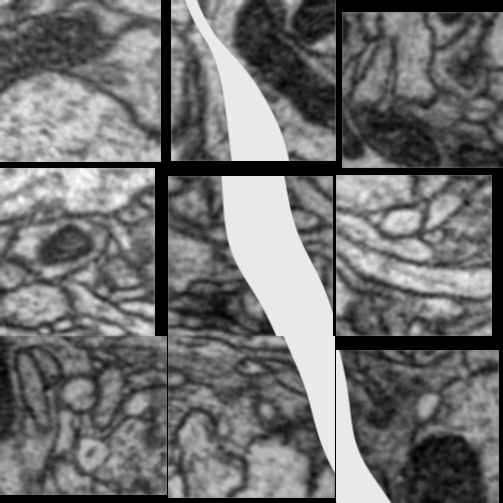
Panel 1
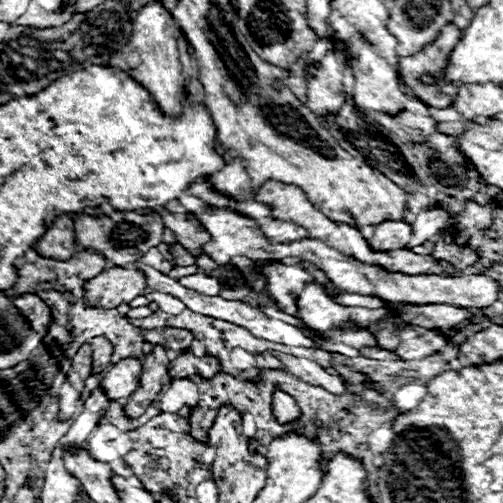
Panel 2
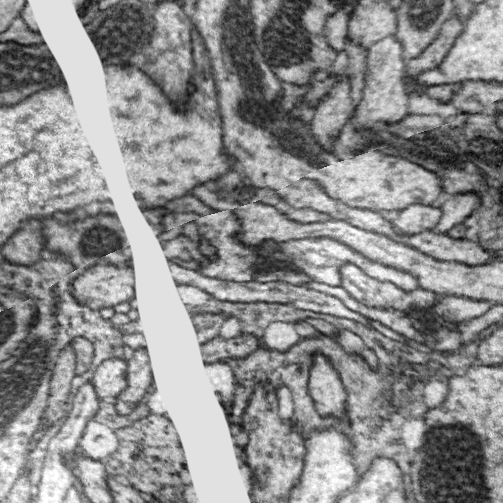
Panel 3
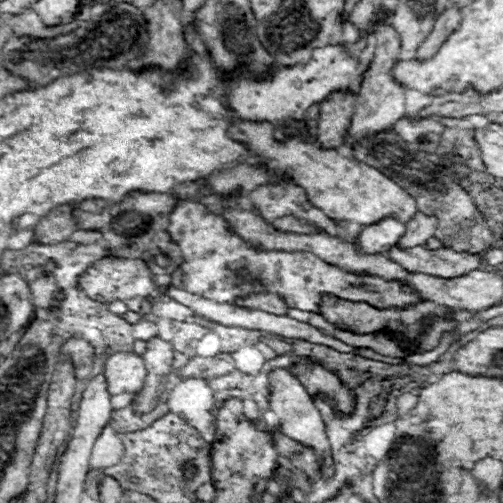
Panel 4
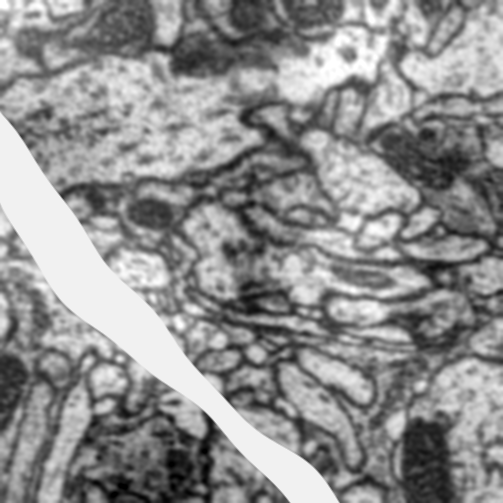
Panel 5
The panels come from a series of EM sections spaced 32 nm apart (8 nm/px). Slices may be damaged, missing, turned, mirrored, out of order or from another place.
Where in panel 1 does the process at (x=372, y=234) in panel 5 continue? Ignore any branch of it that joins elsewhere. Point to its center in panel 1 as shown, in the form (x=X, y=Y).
(x=403, y=221)

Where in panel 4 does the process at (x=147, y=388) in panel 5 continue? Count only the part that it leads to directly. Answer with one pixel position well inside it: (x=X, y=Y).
(x=159, y=360)

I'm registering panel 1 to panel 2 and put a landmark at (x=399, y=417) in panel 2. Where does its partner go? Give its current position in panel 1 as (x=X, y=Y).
(x=419, y=429)

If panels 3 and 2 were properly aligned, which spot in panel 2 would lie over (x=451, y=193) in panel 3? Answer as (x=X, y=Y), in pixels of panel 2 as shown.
(x=419, y=213)

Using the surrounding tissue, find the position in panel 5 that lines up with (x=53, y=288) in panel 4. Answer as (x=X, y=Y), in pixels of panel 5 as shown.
(x=30, y=301)

